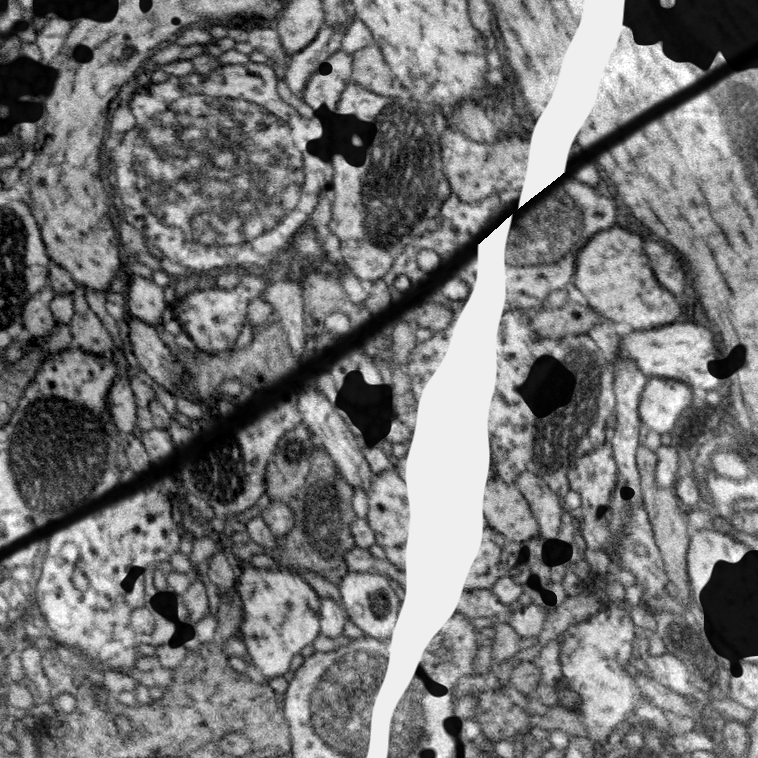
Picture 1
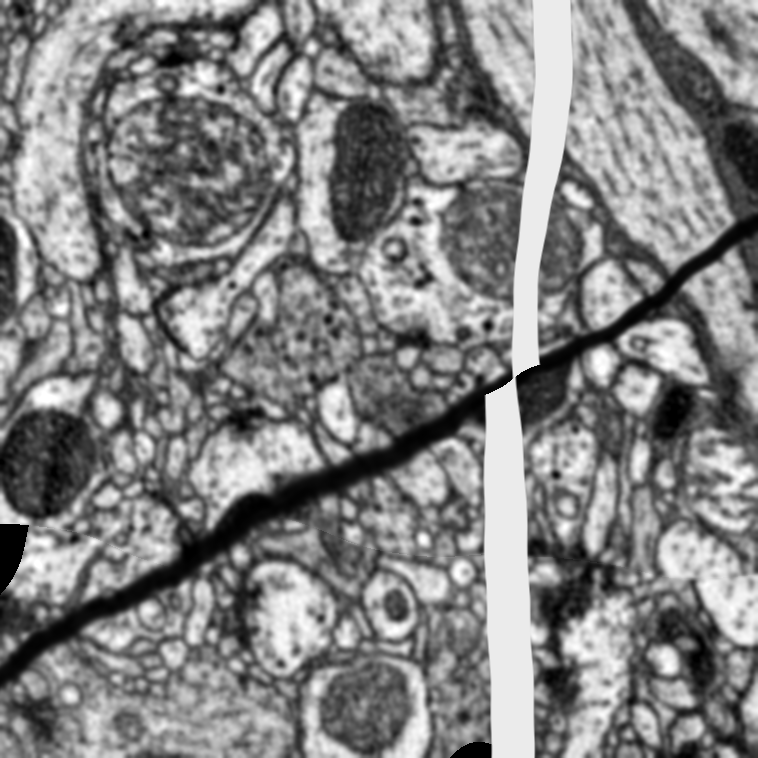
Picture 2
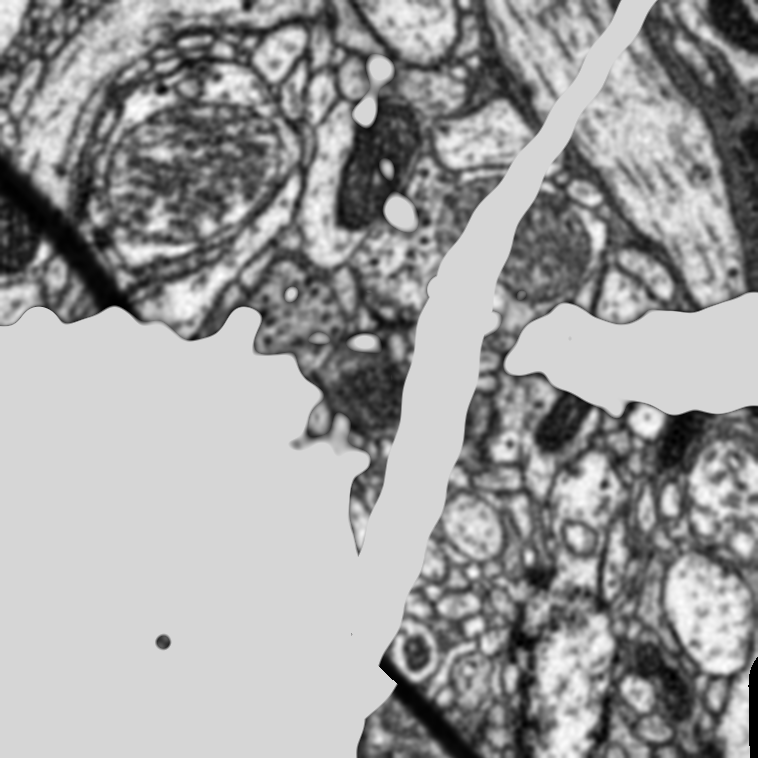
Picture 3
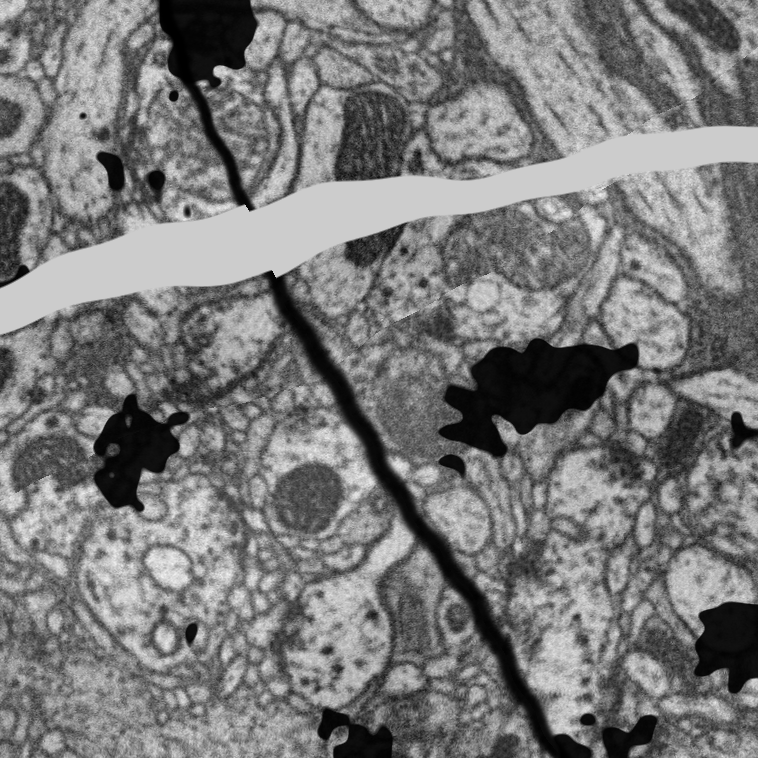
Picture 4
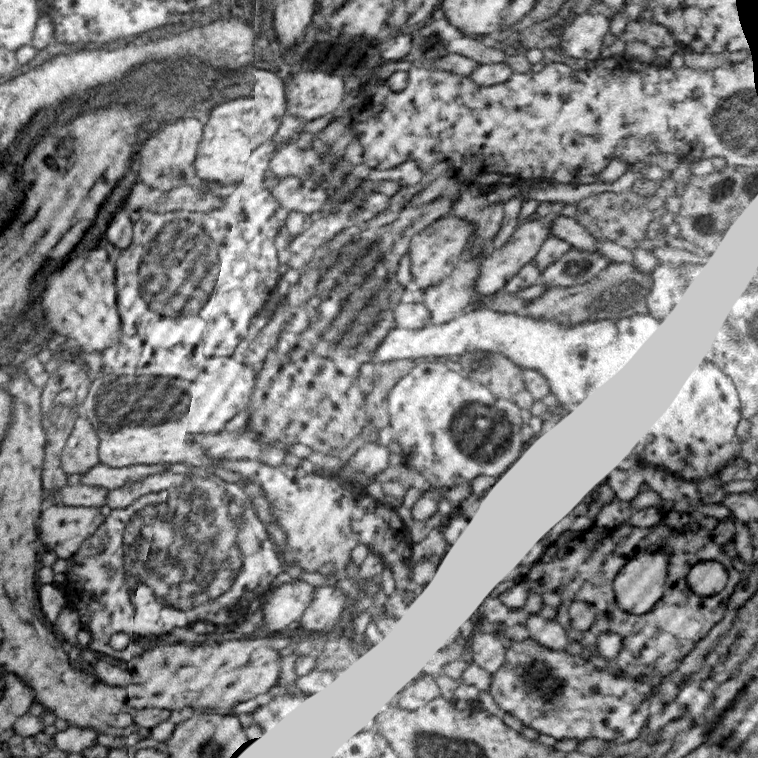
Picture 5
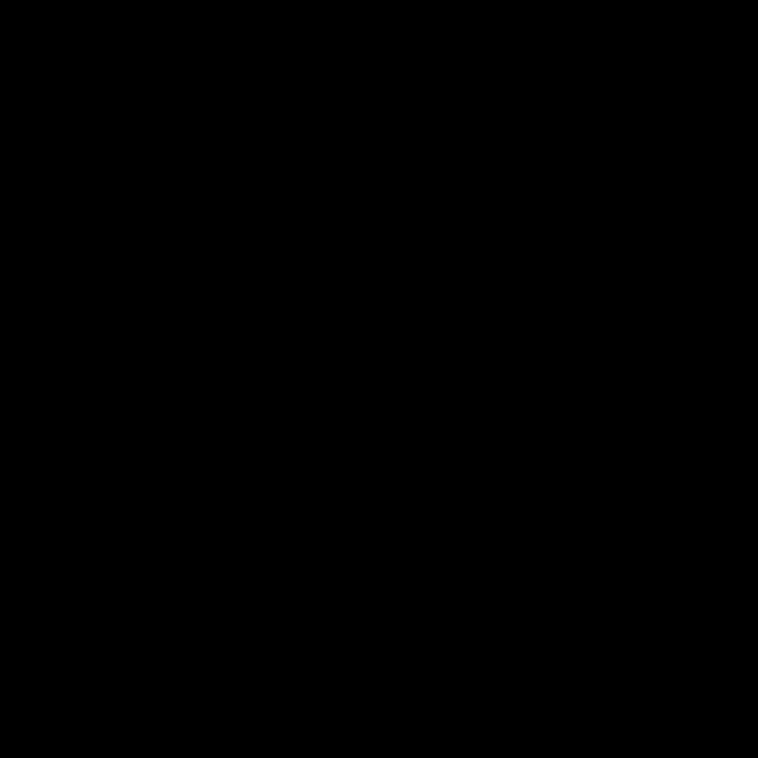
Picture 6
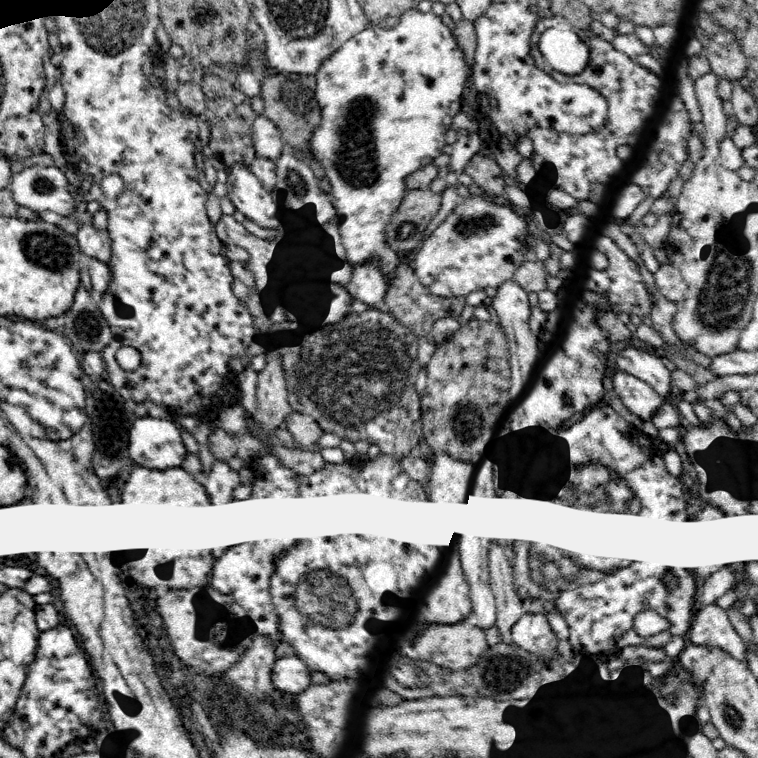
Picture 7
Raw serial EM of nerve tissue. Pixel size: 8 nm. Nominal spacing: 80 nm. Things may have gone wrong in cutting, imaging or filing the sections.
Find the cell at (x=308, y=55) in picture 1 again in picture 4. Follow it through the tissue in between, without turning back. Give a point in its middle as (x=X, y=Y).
(x=231, y=336)

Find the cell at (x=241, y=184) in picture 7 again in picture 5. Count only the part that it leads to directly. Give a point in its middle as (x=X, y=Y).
(x=499, y=267)

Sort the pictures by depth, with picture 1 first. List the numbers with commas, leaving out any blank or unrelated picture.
1, 2, 3, 4, 5, 7

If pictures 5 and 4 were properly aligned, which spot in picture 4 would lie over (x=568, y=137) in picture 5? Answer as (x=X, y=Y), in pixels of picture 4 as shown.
(x=540, y=645)

